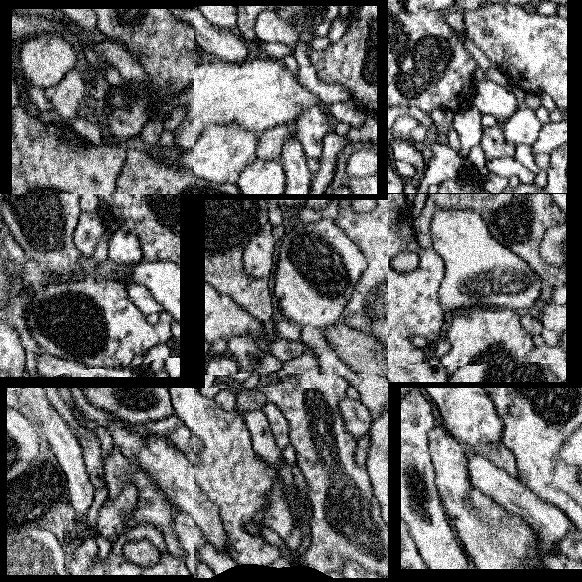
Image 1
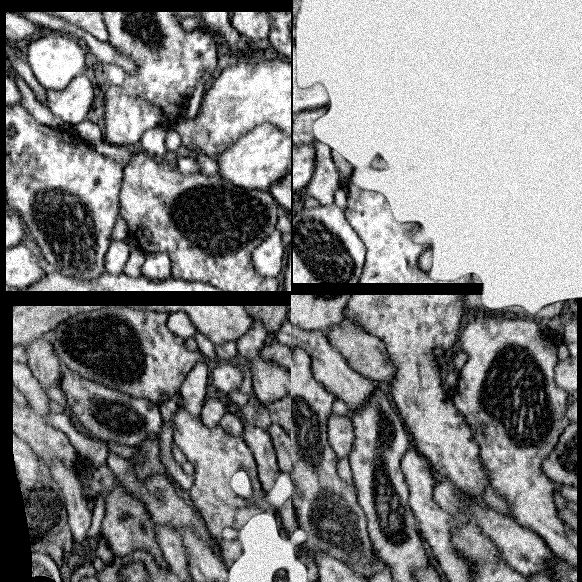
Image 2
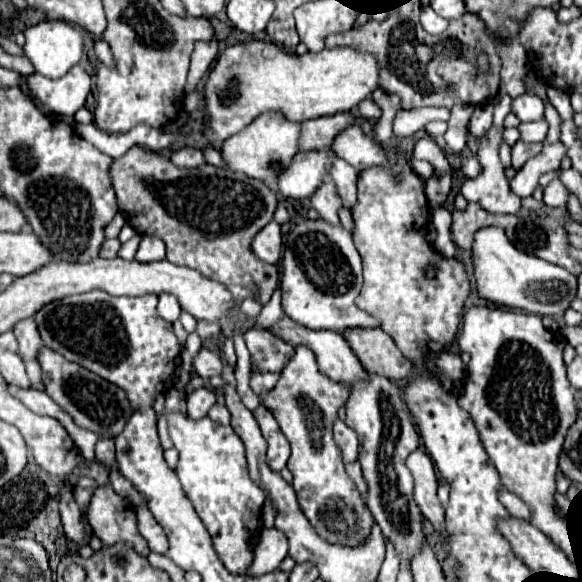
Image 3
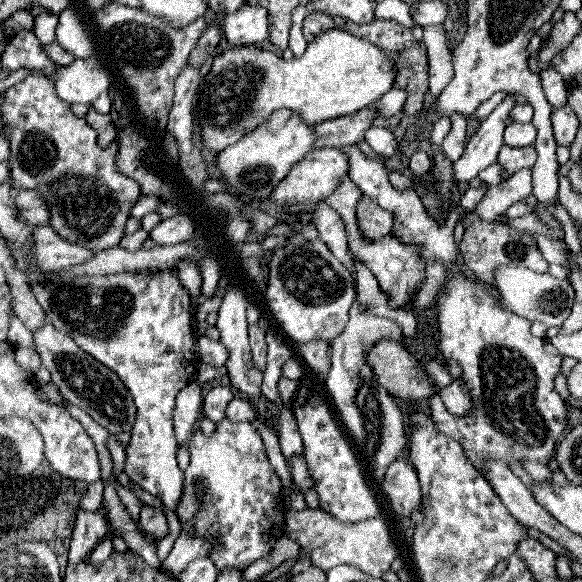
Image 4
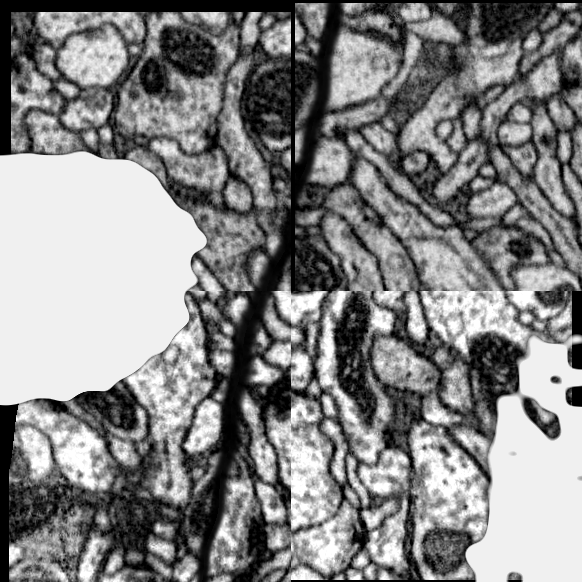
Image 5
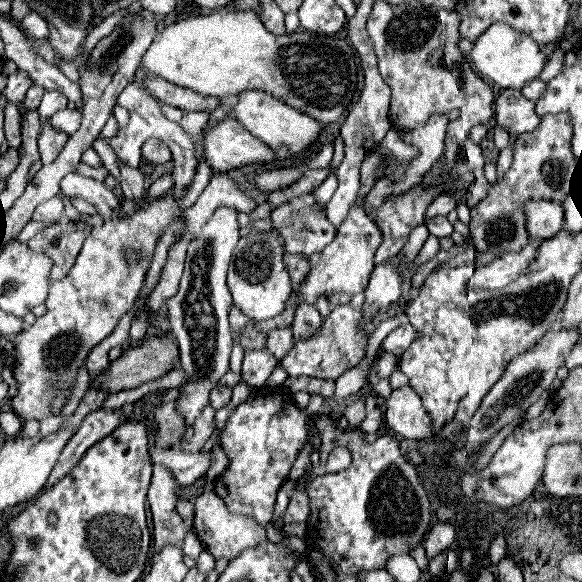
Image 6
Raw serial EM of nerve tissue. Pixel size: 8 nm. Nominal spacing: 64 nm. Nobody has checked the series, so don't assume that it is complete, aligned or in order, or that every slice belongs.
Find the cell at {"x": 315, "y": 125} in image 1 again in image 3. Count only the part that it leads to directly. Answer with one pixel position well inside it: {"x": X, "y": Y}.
{"x": 353, "y": 146}

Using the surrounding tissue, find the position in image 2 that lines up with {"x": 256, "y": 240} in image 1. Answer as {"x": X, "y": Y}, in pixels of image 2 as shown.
{"x": 262, "y": 246}

